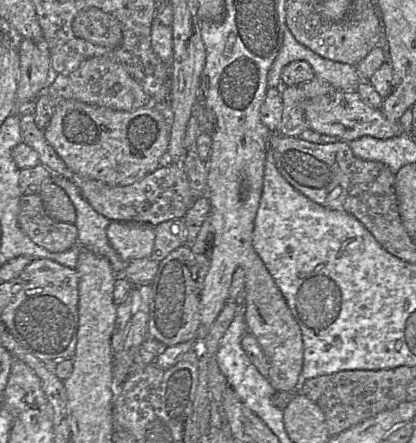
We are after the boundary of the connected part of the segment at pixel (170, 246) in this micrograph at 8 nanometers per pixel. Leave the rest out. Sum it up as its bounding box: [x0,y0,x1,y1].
[150,218,189,262]

